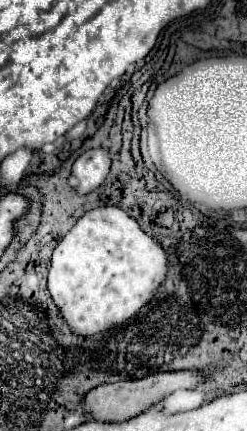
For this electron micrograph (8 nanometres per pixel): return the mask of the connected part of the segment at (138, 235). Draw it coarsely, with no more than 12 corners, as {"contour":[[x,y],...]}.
{"contour":[[117,206],[53,250],[49,292],[71,330],[133,318],[165,278],[159,240]]}

